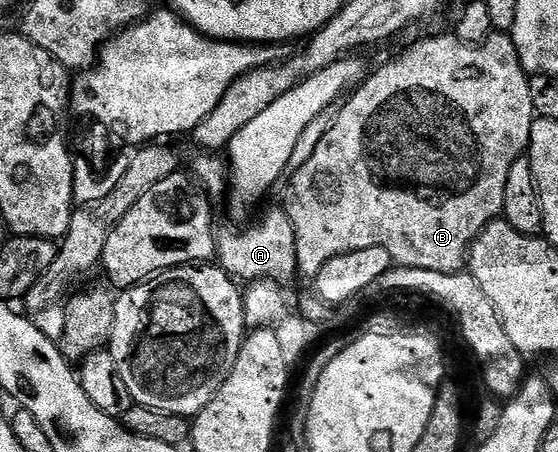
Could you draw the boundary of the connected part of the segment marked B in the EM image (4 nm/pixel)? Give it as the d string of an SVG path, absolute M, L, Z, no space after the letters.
M492 31L491 36L480 44L466 44L453 34L427 36L424 40L409 45L396 60L383 65L370 76L371 73L346 97L347 105L336 114L335 121L327 128L327 133L316 142L311 157L299 169L296 167L290 173L291 181L290 176L286 181L287 193L284 194L281 204L289 222L293 222L299 272L307 275L307 278L314 278L321 266L325 266L325 262L353 250L369 250L369 246L389 250L392 261L400 268L437 270L441 274L464 271L469 260L471 243L483 233L487 224L503 215L505 182L509 179L509 169L531 146L531 131L537 117L533 98L529 94L529 73L521 66L510 35Z

